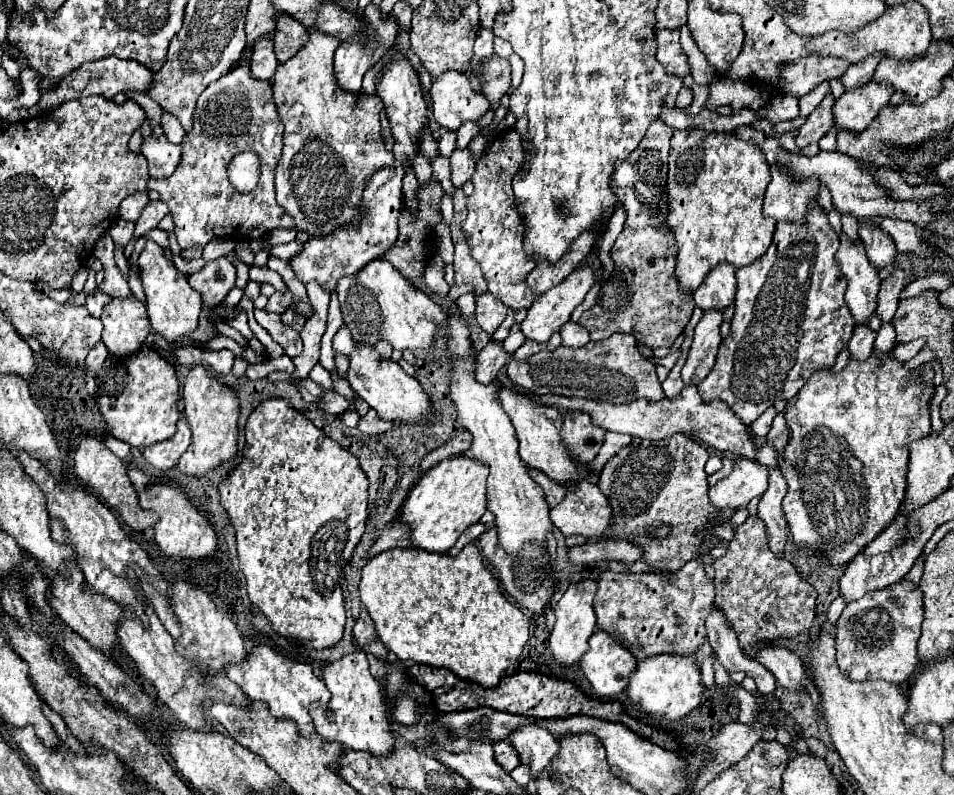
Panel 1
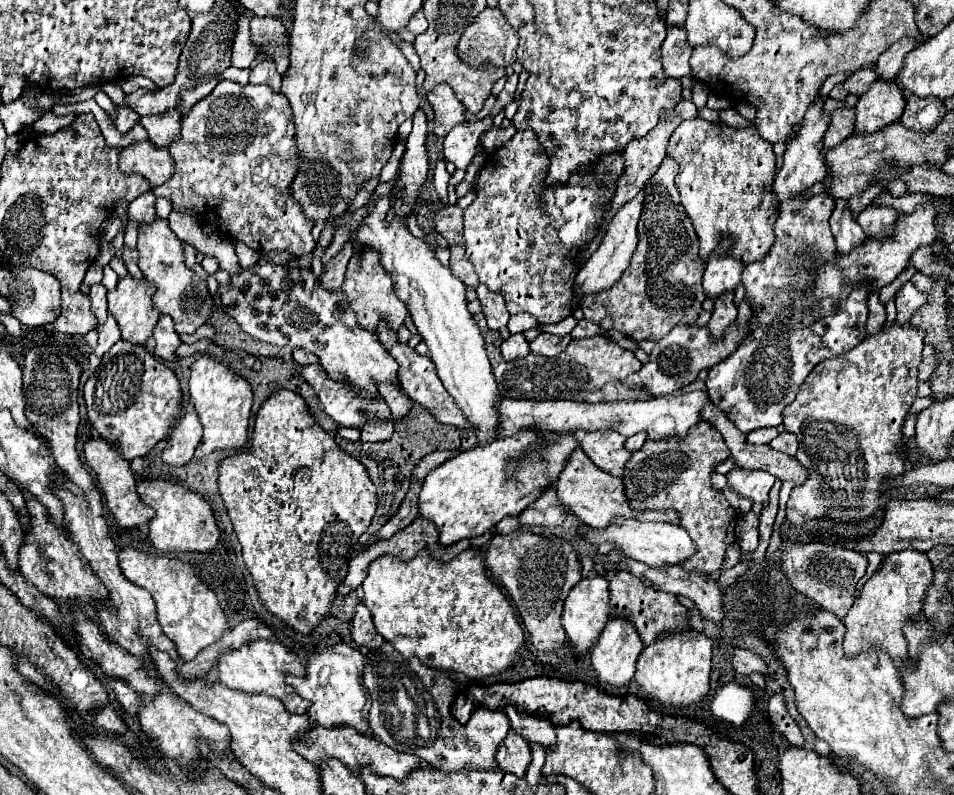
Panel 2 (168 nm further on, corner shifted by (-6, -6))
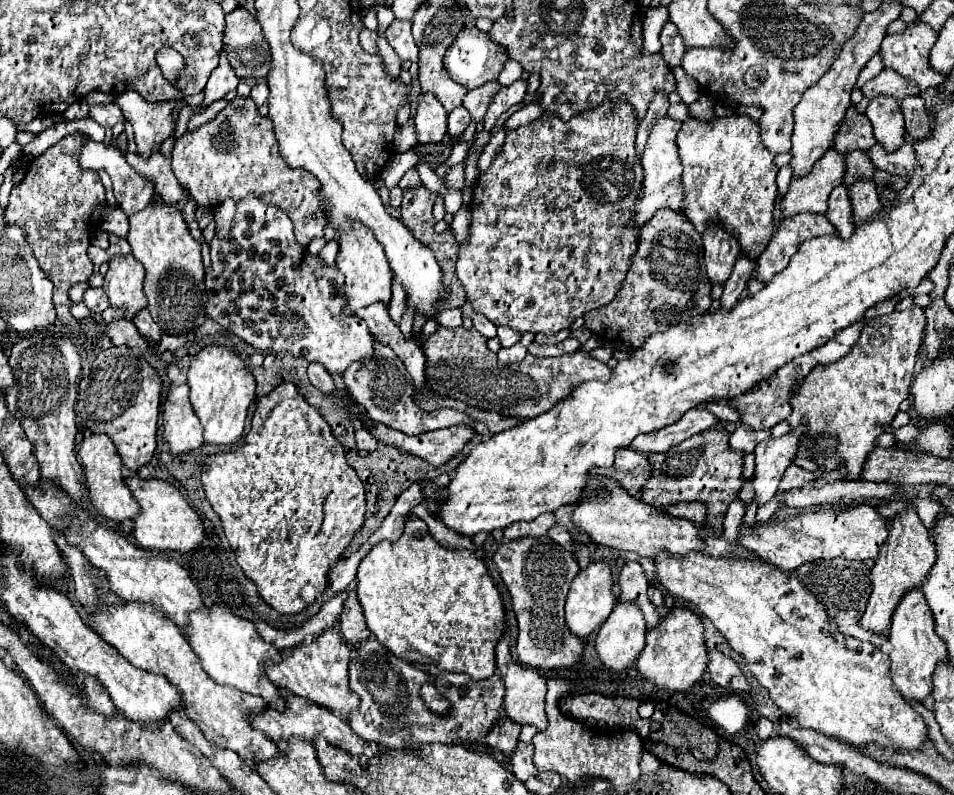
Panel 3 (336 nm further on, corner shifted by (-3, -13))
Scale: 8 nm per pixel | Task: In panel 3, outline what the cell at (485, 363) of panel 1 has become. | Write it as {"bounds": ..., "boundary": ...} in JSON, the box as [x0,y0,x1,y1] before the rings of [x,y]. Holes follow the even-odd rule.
{"bounds":[497,333,533,363],"boundary":[[[523,333],[521,335],[521,339],[513,345],[513,347],[509,347],[509,349],[501,349],[497,355],[499,355],[499,361],[501,363],[519,363],[525,355],[527,355],[527,347],[529,347],[529,343],[533,341],[533,333]]]}

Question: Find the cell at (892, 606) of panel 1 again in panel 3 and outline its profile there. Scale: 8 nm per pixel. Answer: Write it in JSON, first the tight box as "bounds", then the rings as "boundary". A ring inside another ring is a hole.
{"bounds":[861,505,935,633],"boundary":[[[909,505],[905,511],[897,513],[893,519],[889,519],[889,537],[883,543],[875,565],[871,569],[871,585],[873,593],[867,601],[867,609],[861,617],[861,625],[865,629],[871,629],[873,633],[887,633],[891,625],[891,615],[901,597],[915,589],[921,587],[925,581],[929,569],[935,563],[935,545],[929,539],[929,529],[921,523],[917,511],[913,505]]]}

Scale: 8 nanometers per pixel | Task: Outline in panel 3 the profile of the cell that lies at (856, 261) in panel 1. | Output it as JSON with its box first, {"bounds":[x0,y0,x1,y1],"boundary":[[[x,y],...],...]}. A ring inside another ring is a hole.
{"bounds":[825,183,853,239],"boundary":[[[842,183],[831,191],[829,209],[827,209],[825,215],[843,239],[847,239],[853,233],[853,217],[851,217],[851,205],[849,205],[849,199],[847,199],[845,184]]]}

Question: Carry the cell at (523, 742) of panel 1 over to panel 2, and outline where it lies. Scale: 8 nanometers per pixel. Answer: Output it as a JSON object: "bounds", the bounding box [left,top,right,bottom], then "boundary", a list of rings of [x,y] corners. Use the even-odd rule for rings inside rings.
{"bounds":[504,706,556,750],"boundary":[[[514,706],[504,708],[504,712],[506,712],[508,720],[510,720],[510,726],[512,726],[520,736],[524,736],[524,740],[528,740],[528,744],[538,744],[538,746],[544,746],[546,750],[556,746],[554,726],[552,726],[546,718],[526,716],[526,714],[518,712]]]}

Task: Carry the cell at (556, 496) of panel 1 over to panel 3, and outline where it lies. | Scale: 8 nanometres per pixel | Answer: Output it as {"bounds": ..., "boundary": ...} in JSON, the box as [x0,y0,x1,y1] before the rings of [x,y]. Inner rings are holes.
{"bounds":[503,513,555,541],"boundary":[[[549,513],[549,515],[539,515],[529,523],[513,523],[513,527],[503,529],[503,535],[509,541],[521,539],[521,537],[545,537],[553,525],[555,525],[555,517],[553,513]]]}

